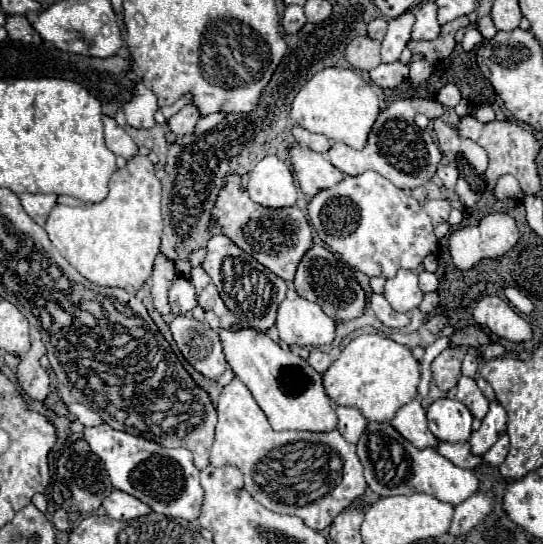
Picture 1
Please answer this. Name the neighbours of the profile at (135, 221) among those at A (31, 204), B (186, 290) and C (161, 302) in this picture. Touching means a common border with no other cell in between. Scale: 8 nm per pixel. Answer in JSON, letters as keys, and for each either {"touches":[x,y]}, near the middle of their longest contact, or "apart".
{"A":{"touches":[48,214]},"B":"apart","C":{"touches":[153,267]}}

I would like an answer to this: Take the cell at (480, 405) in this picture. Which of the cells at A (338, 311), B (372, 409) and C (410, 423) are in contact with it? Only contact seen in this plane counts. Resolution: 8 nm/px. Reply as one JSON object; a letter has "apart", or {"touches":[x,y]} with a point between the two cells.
{"A":"apart","B":"apart","C":"apart"}

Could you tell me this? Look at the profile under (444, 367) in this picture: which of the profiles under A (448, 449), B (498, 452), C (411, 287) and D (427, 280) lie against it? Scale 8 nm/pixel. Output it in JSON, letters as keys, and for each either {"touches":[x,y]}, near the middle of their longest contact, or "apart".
{"A":"apart","B":"apart","C":"apart","D":"apart"}

